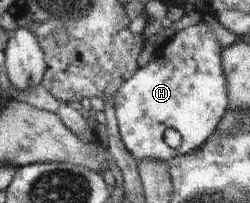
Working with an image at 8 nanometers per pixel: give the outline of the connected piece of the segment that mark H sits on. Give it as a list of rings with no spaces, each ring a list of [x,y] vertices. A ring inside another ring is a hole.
[[[204,21],[195,26],[184,26],[154,50],[154,58],[117,89],[114,96],[114,114],[124,147],[140,160],[158,160],[167,163],[170,158],[194,152],[219,127],[220,120],[230,108],[226,94],[226,76],[222,72],[222,46],[216,40],[214,30]],[[172,128],[180,134],[182,142],[178,148],[169,148],[164,142],[164,132]]]

